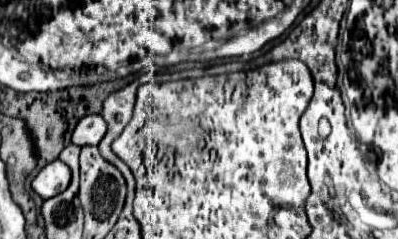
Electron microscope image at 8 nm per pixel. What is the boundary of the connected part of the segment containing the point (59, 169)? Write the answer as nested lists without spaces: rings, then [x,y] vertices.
[[[56,160],[38,172],[38,176],[32,180],[32,188],[46,200],[64,192],[70,186],[70,180],[72,170],[68,170],[62,160]]]

